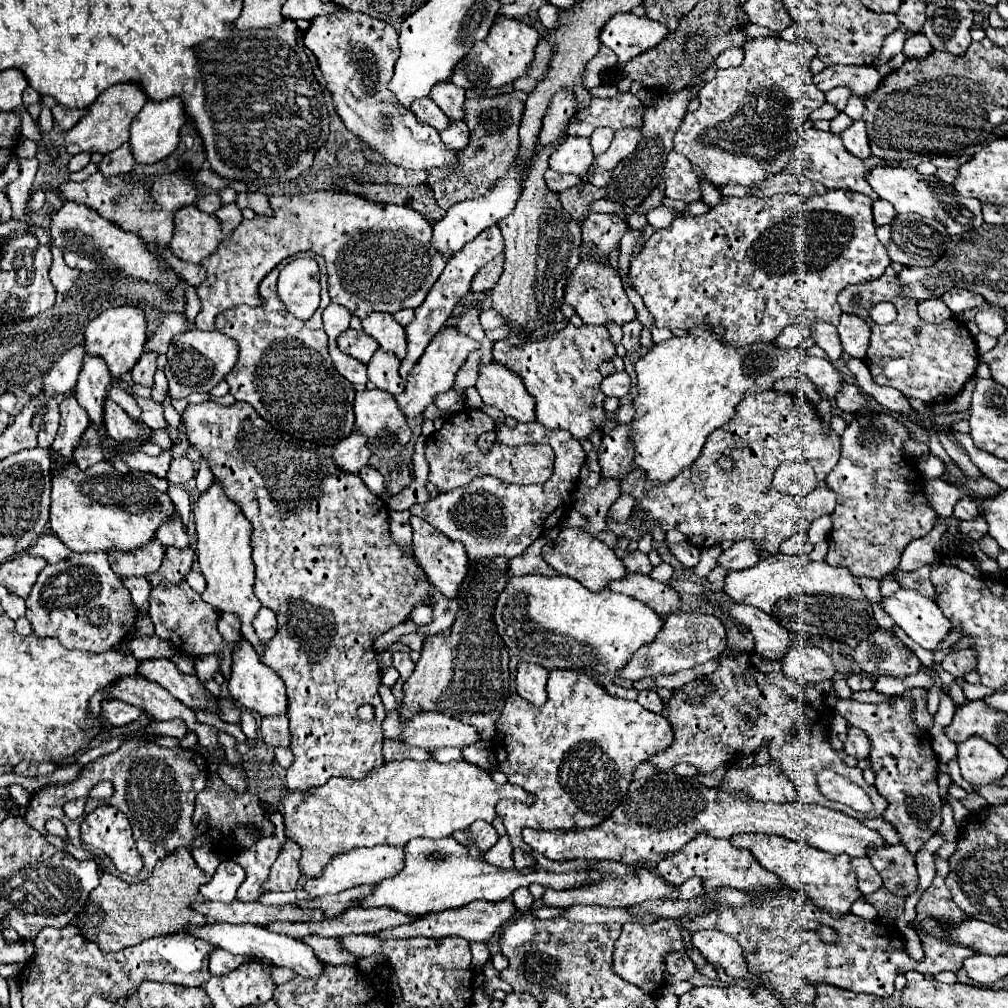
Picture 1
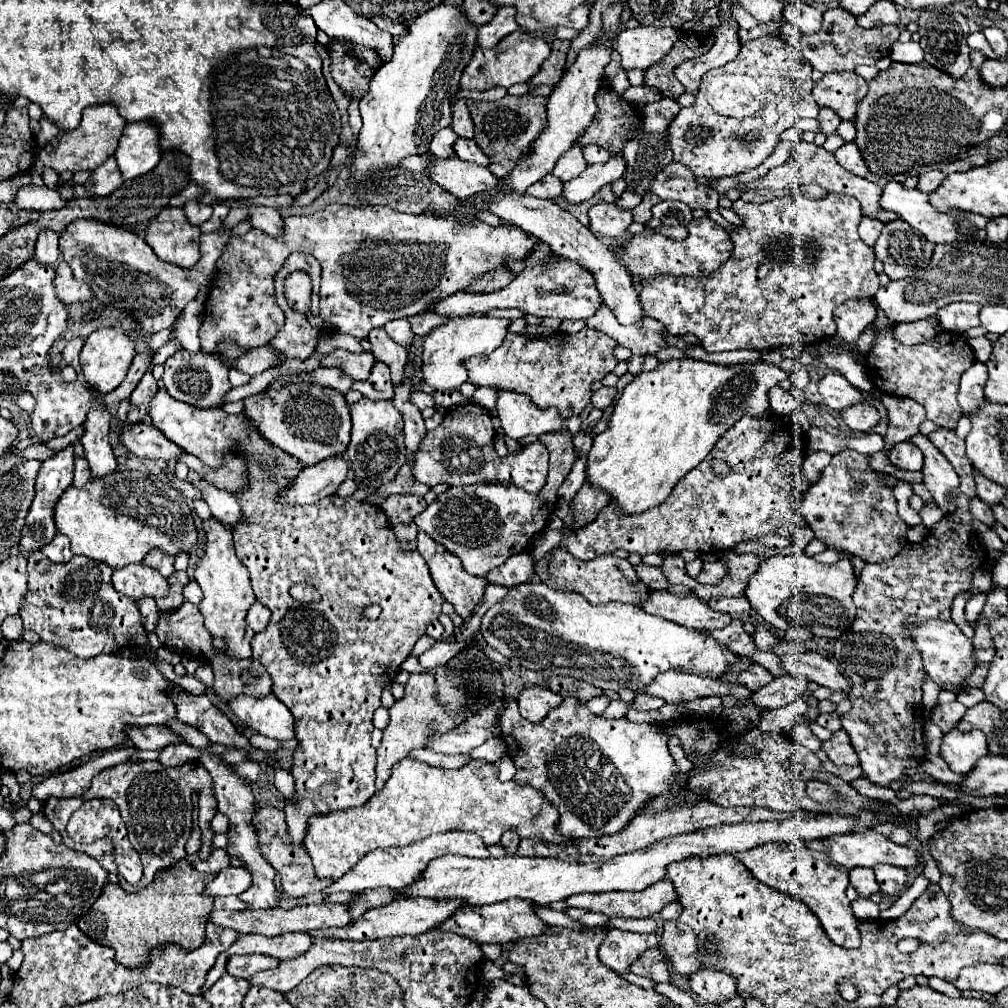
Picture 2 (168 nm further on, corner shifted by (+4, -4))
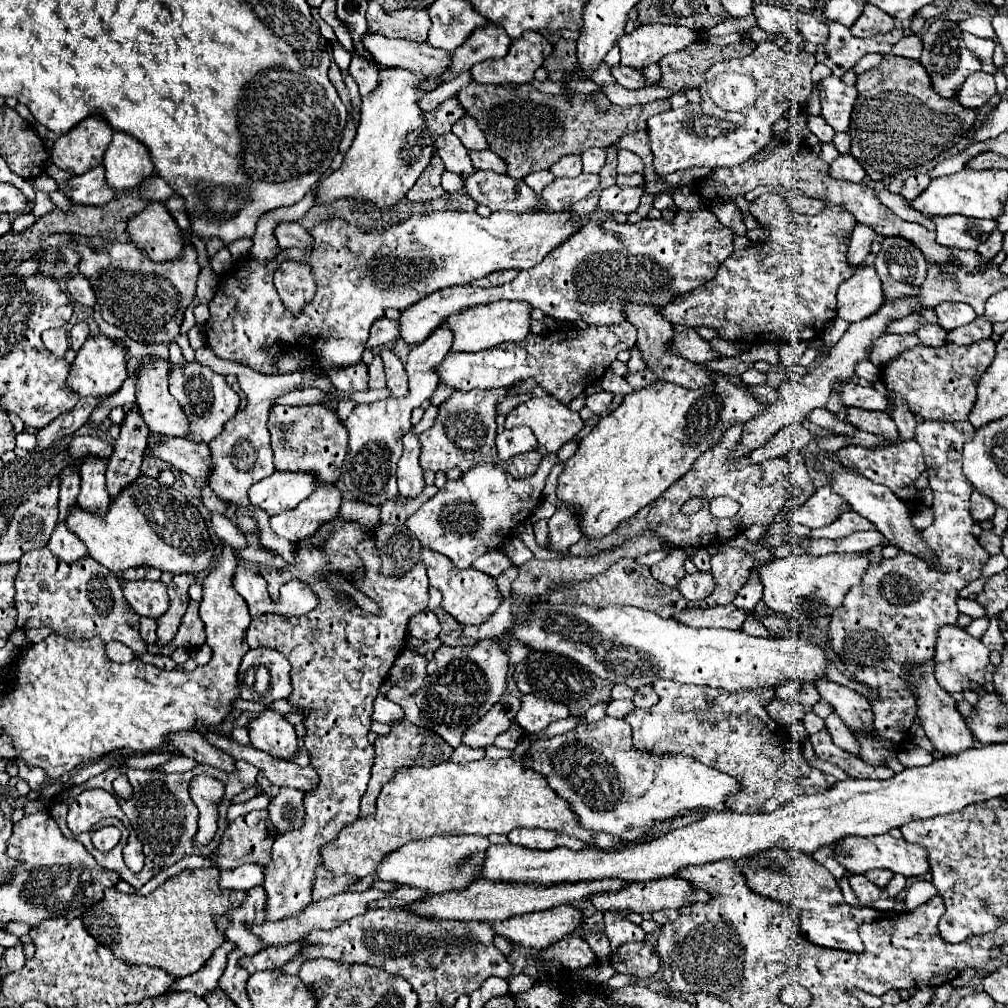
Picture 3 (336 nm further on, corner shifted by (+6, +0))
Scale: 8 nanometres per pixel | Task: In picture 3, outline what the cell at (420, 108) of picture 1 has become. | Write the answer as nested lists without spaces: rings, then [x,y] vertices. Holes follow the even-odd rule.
[[[452,132],[436,140],[436,152],[442,156],[448,172],[454,172],[460,178],[468,178],[472,172],[476,172],[470,162],[468,150],[462,146],[462,142],[458,142],[458,136],[454,136]]]

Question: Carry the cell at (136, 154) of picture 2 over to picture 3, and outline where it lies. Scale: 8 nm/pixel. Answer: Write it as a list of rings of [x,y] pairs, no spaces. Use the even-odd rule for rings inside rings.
[[[114,132],[102,166],[106,170],[106,182],[114,192],[130,190],[154,174],[146,146],[124,132]]]

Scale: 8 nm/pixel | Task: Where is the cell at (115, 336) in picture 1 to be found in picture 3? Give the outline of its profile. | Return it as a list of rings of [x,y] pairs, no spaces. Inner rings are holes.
[[[94,336],[94,338],[88,338],[84,342],[84,346],[78,350],[78,354],[70,366],[68,386],[70,386],[70,390],[74,390],[80,396],[104,398],[104,396],[118,392],[126,378],[128,378],[128,374],[126,374],[126,350],[120,344],[116,344],[104,336]]]

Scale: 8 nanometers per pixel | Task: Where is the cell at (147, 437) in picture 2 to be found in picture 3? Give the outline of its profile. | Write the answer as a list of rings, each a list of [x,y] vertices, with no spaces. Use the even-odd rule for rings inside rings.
[[[166,438],[162,444],[154,444],[152,450],[154,458],[168,462],[196,480],[208,480],[210,476],[212,458],[208,444],[194,444],[186,438]]]

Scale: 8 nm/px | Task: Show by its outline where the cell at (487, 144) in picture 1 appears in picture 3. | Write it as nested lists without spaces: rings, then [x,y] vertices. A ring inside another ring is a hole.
[[[474,80],[458,92],[458,100],[466,108],[466,112],[476,118],[480,130],[488,138],[490,150],[508,164],[508,176],[516,180],[528,176],[530,172],[550,168],[562,156],[582,154],[584,150],[594,146],[608,148],[616,144],[624,134],[646,130],[646,120],[650,116],[670,110],[668,98],[630,108],[612,104],[608,110],[598,110],[596,100],[580,92],[574,92],[568,98],[544,94],[532,84],[506,88],[480,84]]]

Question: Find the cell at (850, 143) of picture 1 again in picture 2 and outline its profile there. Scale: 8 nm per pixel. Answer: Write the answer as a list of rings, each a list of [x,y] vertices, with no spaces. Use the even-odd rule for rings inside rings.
[[[854,142],[842,144],[842,146],[834,152],[834,156],[836,156],[836,160],[840,162],[840,166],[844,166],[846,170],[850,170],[852,174],[860,174],[862,178],[868,176],[870,170],[864,166],[864,160],[860,158],[860,150],[858,150],[858,146],[856,146]]]

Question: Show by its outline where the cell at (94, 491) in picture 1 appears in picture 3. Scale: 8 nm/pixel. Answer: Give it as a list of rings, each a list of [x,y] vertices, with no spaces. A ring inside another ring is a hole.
[[[140,476],[110,504],[106,516],[70,508],[66,526],[86,544],[88,554],[110,572],[132,566],[152,566],[170,574],[200,574],[214,558],[214,544],[202,514],[176,490]]]

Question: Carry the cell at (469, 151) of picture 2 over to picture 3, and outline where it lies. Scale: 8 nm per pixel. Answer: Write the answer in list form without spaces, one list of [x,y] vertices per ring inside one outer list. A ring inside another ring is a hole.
[[[484,150],[484,152],[470,152],[472,164],[476,166],[476,170],[490,170],[496,174],[506,174],[506,162],[502,162],[500,156],[496,156],[492,150]]]

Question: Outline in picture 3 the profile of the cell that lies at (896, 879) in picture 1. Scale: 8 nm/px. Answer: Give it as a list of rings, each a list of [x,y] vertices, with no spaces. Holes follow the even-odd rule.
[[[868,870],[864,876],[870,882],[874,882],[878,888],[886,888],[886,884],[892,880],[894,874],[890,874],[890,870]]]

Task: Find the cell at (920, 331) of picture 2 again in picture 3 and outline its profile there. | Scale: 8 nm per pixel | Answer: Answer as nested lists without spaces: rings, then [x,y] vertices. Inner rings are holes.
[[[884,334],[880,338],[874,340],[874,346],[868,354],[868,360],[882,368],[886,364],[890,364],[898,354],[902,354],[904,350],[908,348],[914,348],[918,344],[918,338],[914,334],[908,334],[908,336],[898,336],[898,334]]]

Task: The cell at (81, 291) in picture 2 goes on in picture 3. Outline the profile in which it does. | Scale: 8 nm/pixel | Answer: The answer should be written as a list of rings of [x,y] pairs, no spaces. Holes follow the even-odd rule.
[[[82,274],[68,278],[66,284],[68,284],[68,292],[70,292],[72,300],[76,300],[76,302],[80,302],[84,306],[90,306],[90,308],[96,306],[94,290],[92,290],[90,282],[86,282],[86,278],[82,278]]]

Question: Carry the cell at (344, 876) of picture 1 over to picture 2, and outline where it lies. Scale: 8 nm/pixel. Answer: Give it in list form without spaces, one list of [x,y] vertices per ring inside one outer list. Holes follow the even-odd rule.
[[[464,830],[432,834],[430,838],[424,838],[412,846],[406,846],[406,848],[388,848],[388,850],[368,852],[364,858],[360,858],[360,862],[356,866],[352,866],[352,870],[348,870],[348,874],[334,880],[334,886],[328,886],[328,890],[322,894],[360,892],[360,890],[378,888],[378,886],[386,886],[386,888],[396,890],[396,888],[412,884],[420,876],[420,872],[426,868],[428,860],[432,860],[436,856],[444,856],[444,854],[458,854],[458,856],[470,856],[470,858],[488,858],[490,856],[488,848],[484,846],[484,842],[480,842],[478,834],[464,832]]]

